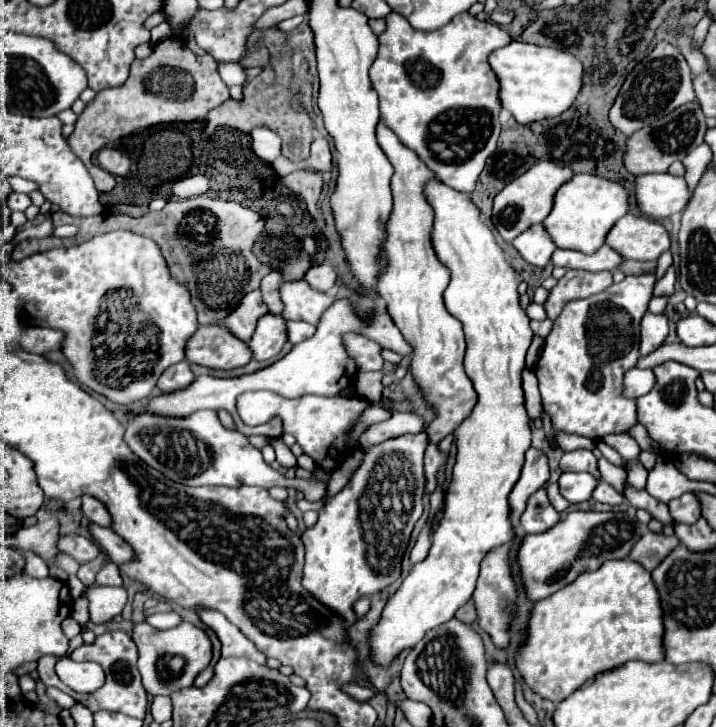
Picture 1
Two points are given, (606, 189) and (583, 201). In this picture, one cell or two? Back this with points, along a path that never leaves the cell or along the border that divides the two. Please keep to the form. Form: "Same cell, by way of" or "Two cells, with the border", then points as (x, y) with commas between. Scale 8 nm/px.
Same cell, by way of (597, 202)

